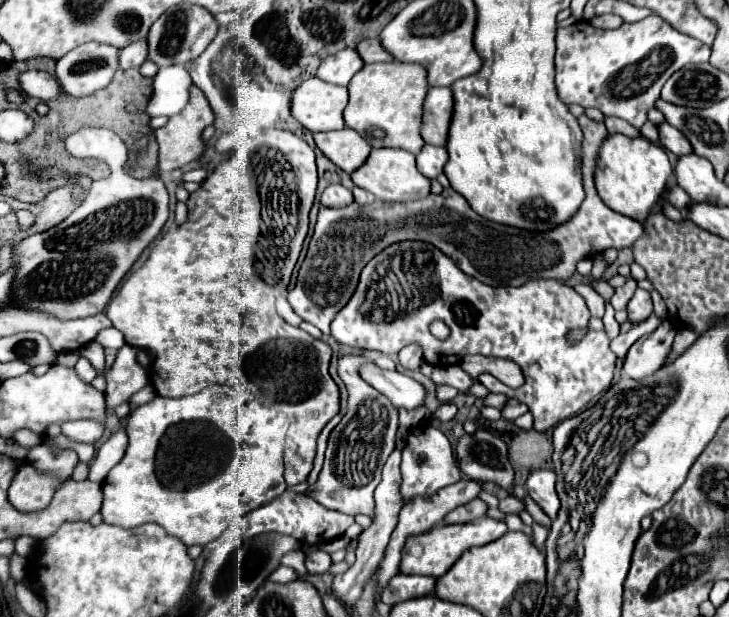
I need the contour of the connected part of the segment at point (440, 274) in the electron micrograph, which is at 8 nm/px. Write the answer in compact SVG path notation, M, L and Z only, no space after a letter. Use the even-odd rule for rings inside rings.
M398 242L398 244L392 244L388 246L386 250L382 250L378 256L374 256L368 266L362 270L360 274L360 282L358 282L358 288L354 292L354 296L350 298L350 302L336 314L334 322L332 322L332 336L336 338L336 342L340 344L346 344L346 346L354 346L354 348L368 348L368 350L378 350L382 354L388 354L388 356L394 356L400 352L400 348L408 346L408 344L420 344L422 346L422 352L424 352L424 360L432 366L450 366L450 364L458 364L462 356L466 354L482 354L482 356L490 356L490 358L506 358L506 360L512 360L520 366L522 374L524 374L524 386L520 388L508 388L506 384L502 384L498 378L494 378L492 374L480 374L480 384L484 384L490 392L496 392L496 394L506 394L506 396L512 396L516 400L520 400L522 404L528 406L528 410L532 412L534 416L534 430L536 432L546 432L550 428L554 428L556 424L560 424L562 420L566 418L572 418L586 410L592 402L592 400L598 400L600 396L606 393L606 390L610 388L612 384L612 378L614 378L614 366L616 366L616 354L610 350L610 340L604 332L596 332L596 330L588 330L586 336L580 340L580 342L570 342L568 340L568 330L574 330L574 328L588 328L588 322L590 322L590 310L584 302L584 298L570 286L558 282L558 280L530 280L518 288L514 286L488 286L488 284L482 284L480 280L464 274L448 256L444 256L438 248L434 248L432 244L426 244L426 242ZM432 320L444 320L448 324L448 328L452 330L450 338L446 340L436 340L428 326Z

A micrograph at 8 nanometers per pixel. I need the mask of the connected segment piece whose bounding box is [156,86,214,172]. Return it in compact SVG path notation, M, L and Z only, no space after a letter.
M192 86L190 88L190 102L186 104L186 108L182 112L170 116L170 120L164 128L156 130L156 140L160 144L158 170L166 172L166 170L174 170L174 168L180 168L180 166L186 166L186 164L198 160L206 150L206 144L202 140L202 130L206 126L210 126L212 122L214 122L214 112L208 104L208 98L204 96L204 92L200 88Z

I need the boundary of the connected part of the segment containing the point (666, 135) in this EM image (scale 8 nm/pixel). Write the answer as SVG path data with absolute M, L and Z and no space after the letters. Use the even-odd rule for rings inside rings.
M668 122L660 124L658 128L660 128L660 142L664 144L664 148L674 152L676 156L686 156L686 154L694 152L692 144L688 142L688 138L682 132L678 132L678 128L672 128Z

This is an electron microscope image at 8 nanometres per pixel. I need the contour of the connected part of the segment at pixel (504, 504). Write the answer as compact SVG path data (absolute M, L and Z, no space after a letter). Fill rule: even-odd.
M516 488L514 496L506 496L506 498L502 498L500 504L498 504L500 512L504 512L504 514L508 514L508 512L516 512L516 514L520 514L520 512L524 510L524 504L520 502L522 496L526 496L526 490L524 490L524 488Z

